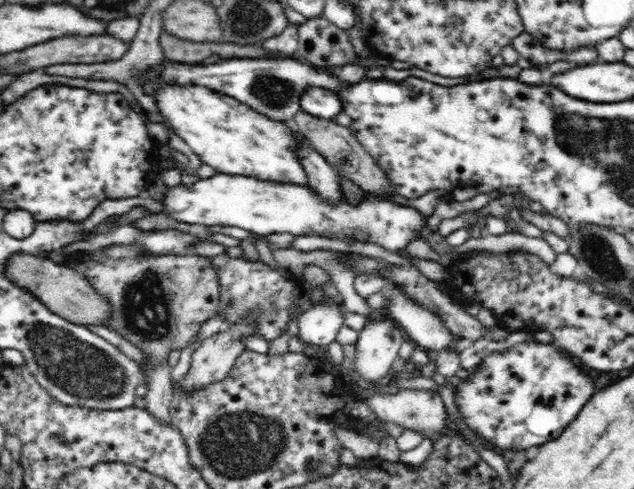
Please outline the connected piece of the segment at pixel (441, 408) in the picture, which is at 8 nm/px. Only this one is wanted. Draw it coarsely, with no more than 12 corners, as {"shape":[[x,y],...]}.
{"shape":[[401,389],[363,401],[373,416],[438,438],[448,414],[438,390]]}

